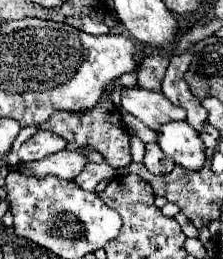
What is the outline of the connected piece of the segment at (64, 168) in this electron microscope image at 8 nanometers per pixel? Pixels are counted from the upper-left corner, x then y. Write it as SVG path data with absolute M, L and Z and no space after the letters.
M62 150L62 152L56 152L44 160L38 160L38 162L28 162L28 164L18 164L18 168L26 168L30 174L36 174L36 176L48 176L48 174L56 174L58 178L64 178L64 180L74 180L82 170L84 166L88 164L88 156L74 150Z

